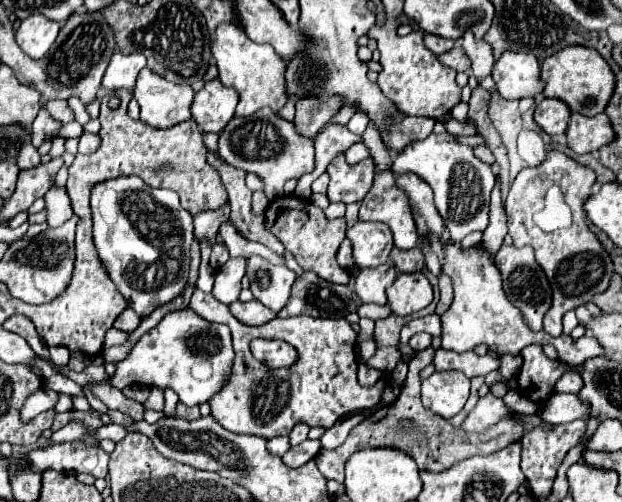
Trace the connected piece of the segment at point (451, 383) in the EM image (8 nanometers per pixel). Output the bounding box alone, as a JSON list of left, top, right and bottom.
[421,370,471,418]

